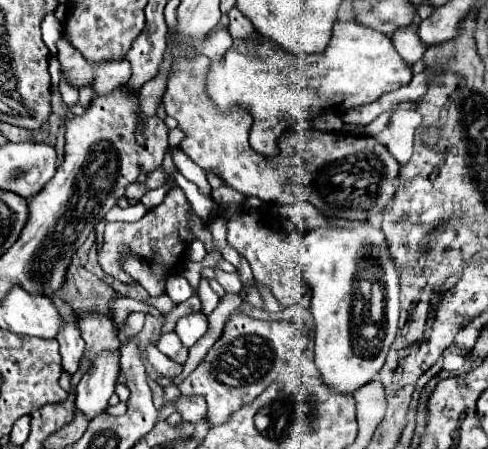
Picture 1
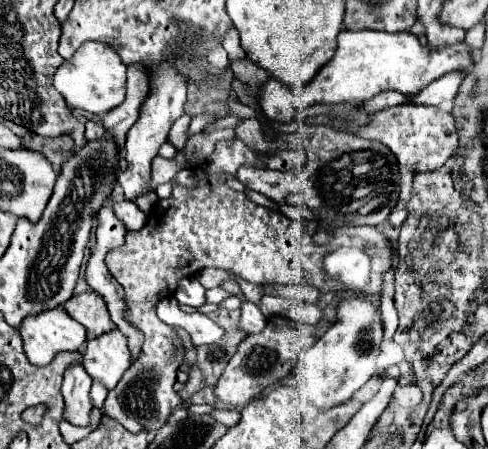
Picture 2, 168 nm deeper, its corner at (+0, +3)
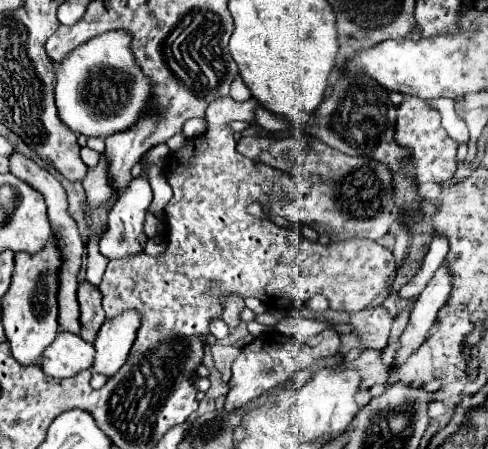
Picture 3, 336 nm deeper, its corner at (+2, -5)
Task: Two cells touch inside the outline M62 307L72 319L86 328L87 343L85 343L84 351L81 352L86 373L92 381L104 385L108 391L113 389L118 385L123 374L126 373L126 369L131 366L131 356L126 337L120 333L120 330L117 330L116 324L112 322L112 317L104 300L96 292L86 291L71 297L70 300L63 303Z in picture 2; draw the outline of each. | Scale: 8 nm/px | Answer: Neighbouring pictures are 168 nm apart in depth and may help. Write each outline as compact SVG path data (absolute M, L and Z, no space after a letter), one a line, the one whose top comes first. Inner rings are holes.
M94 291L73 296L62 307L72 319L86 328L87 341L117 329L104 300Z
M117 329L87 341L81 354L88 376L108 391L118 385L126 369L131 366L126 337Z

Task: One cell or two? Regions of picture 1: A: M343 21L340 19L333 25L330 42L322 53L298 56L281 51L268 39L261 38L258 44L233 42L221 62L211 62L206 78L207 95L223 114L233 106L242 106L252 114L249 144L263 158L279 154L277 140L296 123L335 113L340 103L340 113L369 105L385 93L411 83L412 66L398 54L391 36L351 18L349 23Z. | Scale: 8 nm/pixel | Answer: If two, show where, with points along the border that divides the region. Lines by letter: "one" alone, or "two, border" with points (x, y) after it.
A: one

